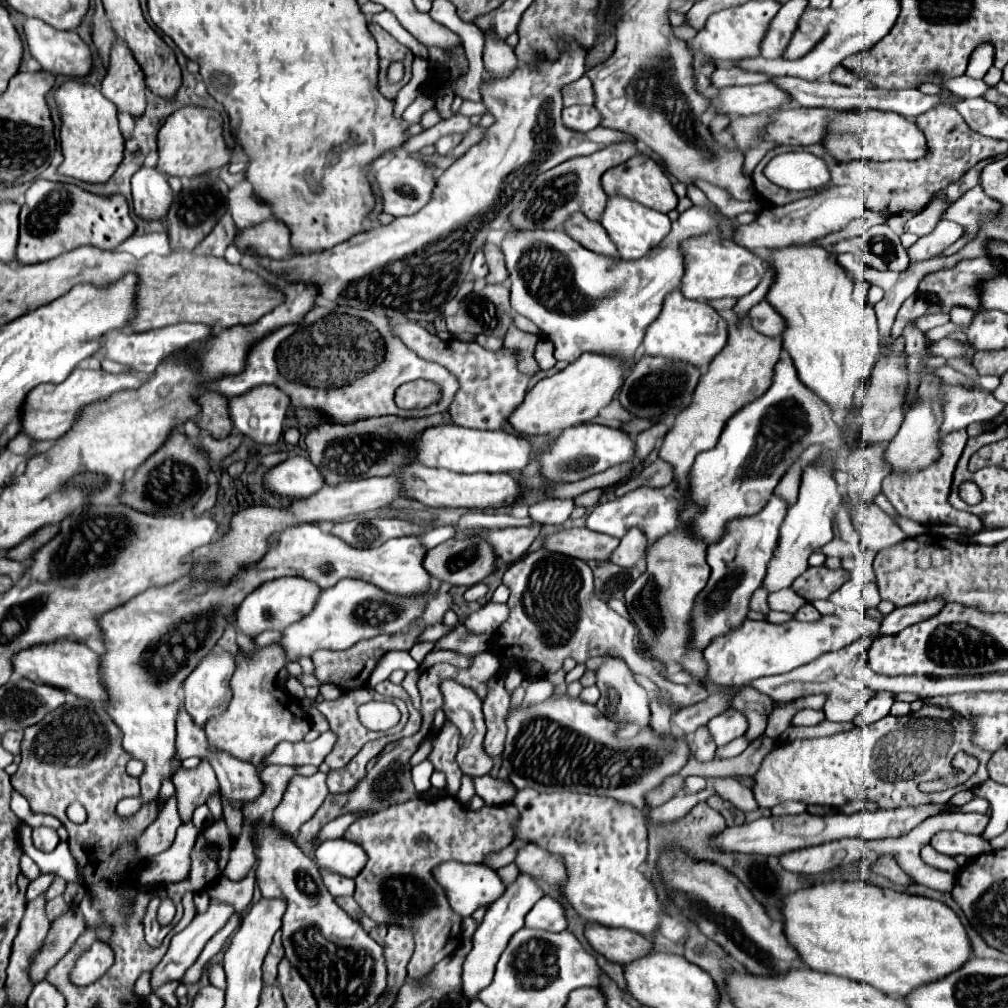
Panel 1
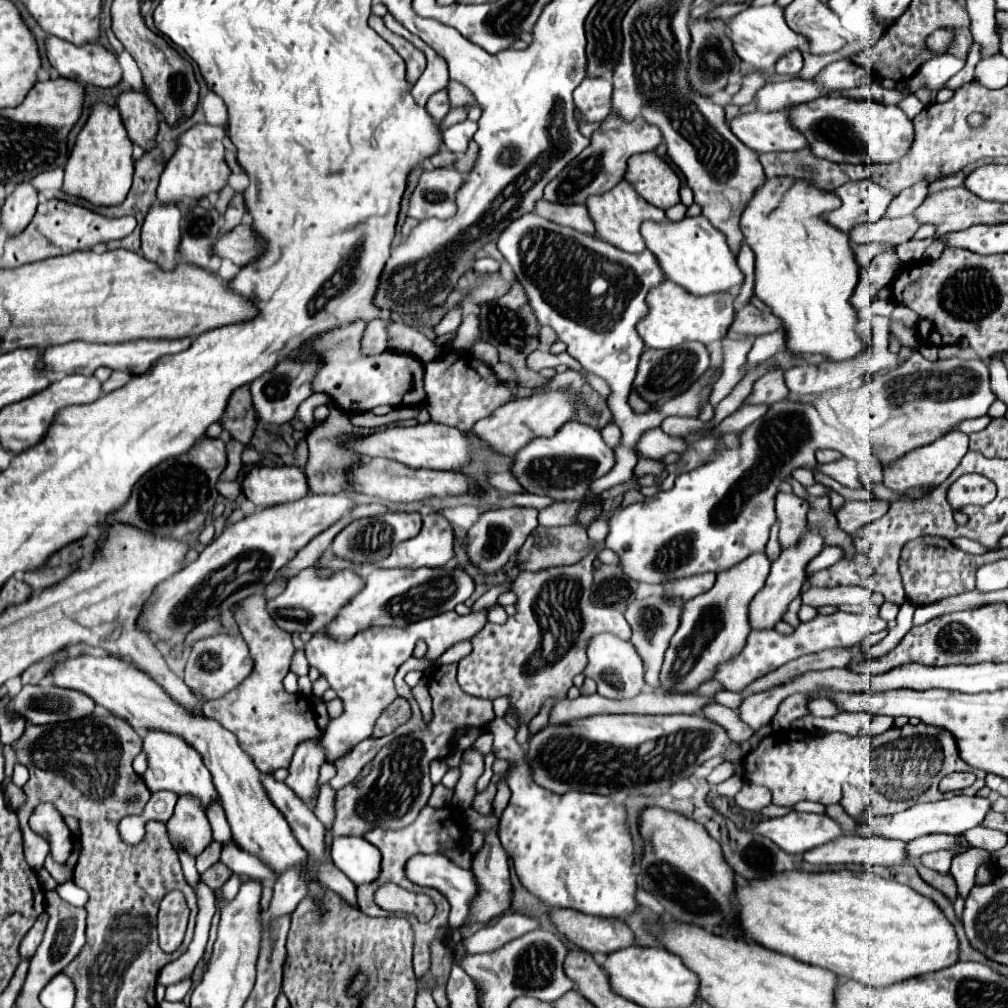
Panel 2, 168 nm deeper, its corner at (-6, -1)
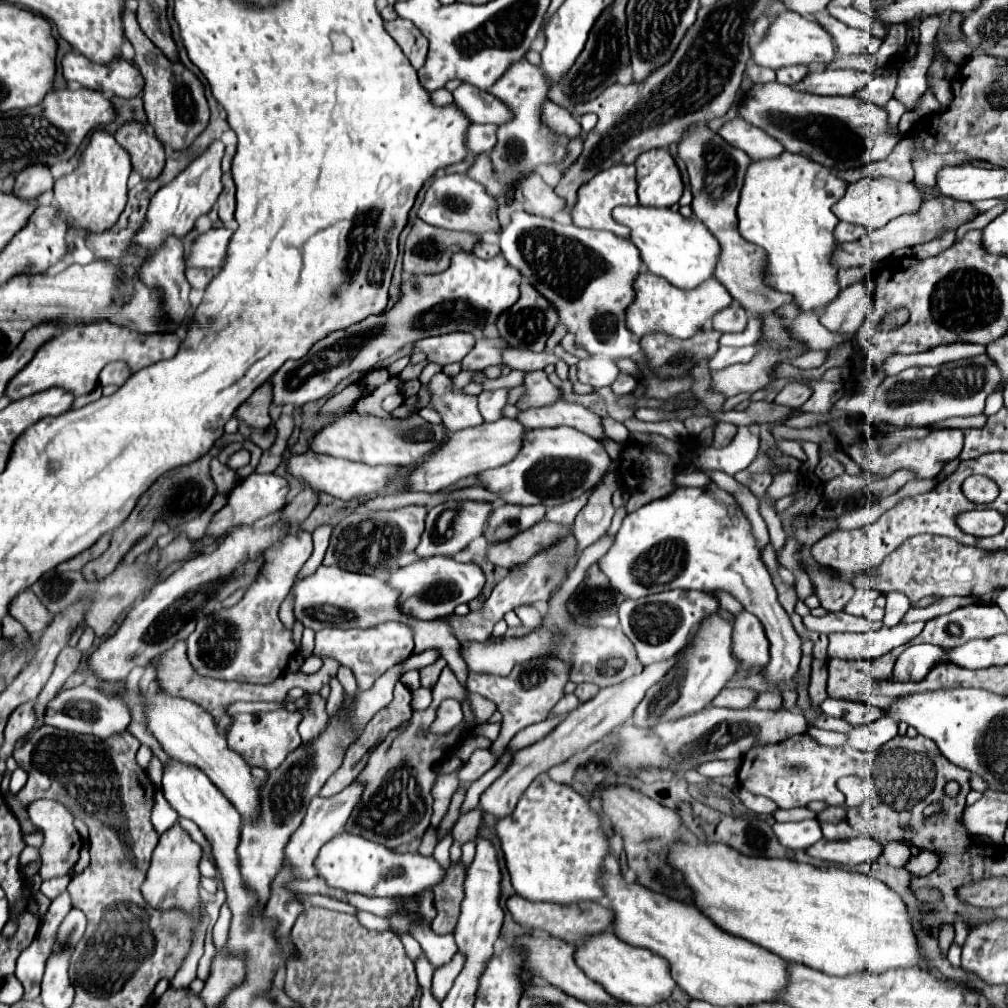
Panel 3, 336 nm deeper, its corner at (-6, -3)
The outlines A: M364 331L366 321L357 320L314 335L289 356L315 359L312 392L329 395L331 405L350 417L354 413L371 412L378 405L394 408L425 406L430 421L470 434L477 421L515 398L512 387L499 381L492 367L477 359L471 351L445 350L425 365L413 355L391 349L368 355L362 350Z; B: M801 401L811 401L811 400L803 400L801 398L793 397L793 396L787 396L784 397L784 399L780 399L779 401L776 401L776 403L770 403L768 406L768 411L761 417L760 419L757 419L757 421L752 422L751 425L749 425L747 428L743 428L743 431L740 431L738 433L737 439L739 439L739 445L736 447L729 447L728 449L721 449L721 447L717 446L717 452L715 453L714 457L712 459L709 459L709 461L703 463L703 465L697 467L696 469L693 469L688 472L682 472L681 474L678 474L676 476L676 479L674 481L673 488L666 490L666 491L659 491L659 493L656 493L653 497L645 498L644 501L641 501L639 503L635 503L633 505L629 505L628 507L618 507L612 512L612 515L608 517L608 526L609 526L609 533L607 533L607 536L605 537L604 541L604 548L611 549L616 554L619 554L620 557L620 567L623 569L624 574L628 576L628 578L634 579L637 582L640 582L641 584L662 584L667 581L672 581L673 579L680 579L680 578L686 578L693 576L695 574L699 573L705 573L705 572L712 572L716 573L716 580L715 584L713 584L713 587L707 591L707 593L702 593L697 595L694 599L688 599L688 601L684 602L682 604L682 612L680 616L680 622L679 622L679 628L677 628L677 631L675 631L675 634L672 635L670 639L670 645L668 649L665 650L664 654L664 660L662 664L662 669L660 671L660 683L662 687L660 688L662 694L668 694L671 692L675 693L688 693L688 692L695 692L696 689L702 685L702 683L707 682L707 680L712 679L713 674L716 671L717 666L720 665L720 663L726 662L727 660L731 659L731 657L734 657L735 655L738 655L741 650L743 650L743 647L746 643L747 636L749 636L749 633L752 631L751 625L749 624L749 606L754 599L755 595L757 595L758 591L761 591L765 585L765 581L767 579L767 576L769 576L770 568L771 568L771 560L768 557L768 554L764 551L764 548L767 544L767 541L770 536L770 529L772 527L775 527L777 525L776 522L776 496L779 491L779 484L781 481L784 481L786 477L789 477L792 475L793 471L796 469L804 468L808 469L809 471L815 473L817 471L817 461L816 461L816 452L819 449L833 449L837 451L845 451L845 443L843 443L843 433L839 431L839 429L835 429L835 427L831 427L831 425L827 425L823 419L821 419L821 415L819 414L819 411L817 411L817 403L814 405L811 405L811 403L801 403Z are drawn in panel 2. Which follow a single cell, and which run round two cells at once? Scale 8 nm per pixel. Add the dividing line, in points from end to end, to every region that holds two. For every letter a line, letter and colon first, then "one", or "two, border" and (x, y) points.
A: two, border (424, 365), (423, 388), (426, 393), (425, 405)
B: two, border (763, 551), (752, 552), (734, 565), (720, 570), (716, 574)

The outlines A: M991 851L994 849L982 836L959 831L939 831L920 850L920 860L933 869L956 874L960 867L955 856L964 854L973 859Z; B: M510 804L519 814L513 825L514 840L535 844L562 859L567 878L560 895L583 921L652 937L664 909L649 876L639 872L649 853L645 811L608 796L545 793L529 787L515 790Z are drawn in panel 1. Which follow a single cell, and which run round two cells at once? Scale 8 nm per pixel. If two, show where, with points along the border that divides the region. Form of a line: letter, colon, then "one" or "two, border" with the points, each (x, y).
A: two, border (927, 843), (938, 852), (949, 855), (954, 859)
B: one

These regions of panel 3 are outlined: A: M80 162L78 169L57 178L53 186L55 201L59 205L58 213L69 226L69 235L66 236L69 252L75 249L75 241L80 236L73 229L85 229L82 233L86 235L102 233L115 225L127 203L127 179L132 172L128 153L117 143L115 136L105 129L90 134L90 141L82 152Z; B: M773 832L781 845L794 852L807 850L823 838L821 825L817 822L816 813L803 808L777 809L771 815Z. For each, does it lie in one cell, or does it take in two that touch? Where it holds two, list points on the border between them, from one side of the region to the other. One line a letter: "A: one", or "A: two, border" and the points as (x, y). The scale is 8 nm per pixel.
A: one
B: two, border (815, 818), (811, 817), (797, 821), (773, 821)

